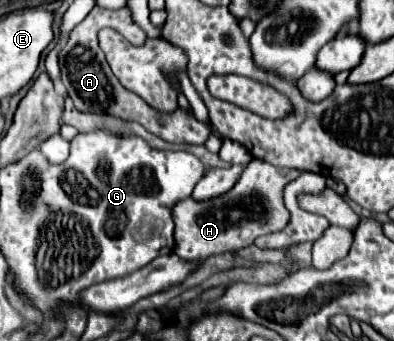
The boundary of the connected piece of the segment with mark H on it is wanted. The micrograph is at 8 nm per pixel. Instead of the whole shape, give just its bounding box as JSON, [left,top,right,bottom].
[175,158,299,262]

